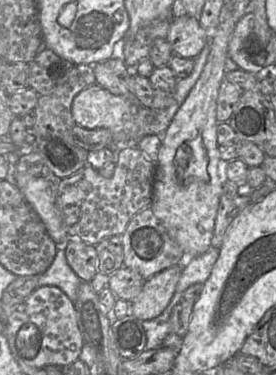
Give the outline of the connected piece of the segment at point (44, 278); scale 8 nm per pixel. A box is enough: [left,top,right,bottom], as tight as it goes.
[37,244,82,303]

